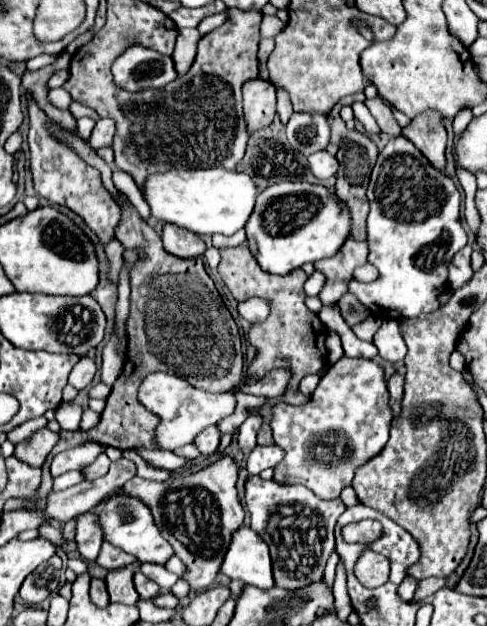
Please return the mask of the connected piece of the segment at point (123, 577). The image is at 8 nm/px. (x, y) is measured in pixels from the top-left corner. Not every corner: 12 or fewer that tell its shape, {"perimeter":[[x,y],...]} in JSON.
{"perimeter":[[141,562],[107,572],[111,602],[135,604],[133,572]]}

